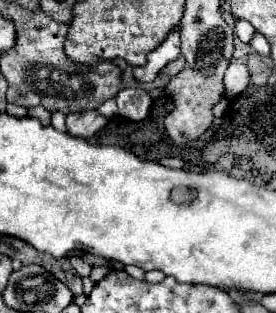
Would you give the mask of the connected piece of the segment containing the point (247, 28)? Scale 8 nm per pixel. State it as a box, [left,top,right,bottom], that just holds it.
[235,20,255,44]

